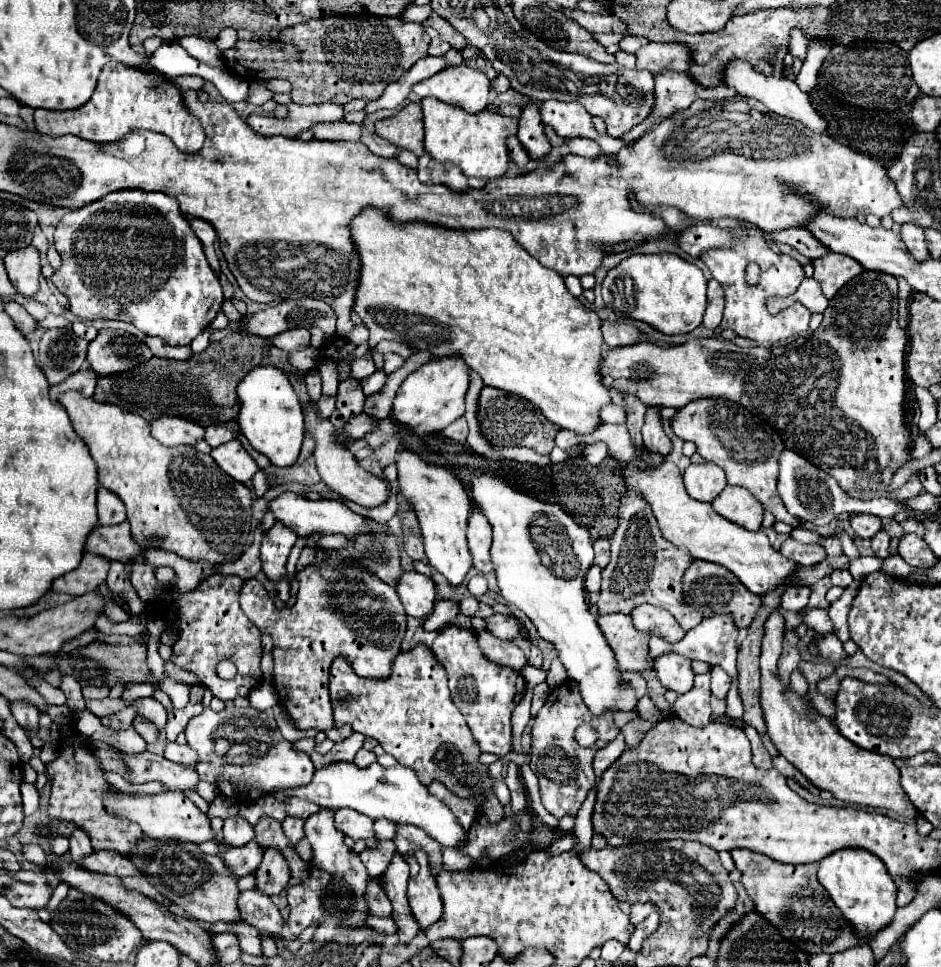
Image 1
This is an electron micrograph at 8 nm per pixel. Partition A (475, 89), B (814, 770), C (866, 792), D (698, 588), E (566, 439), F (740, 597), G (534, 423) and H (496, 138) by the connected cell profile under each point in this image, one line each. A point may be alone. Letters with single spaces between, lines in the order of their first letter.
A
B C
D F
E
G
H

